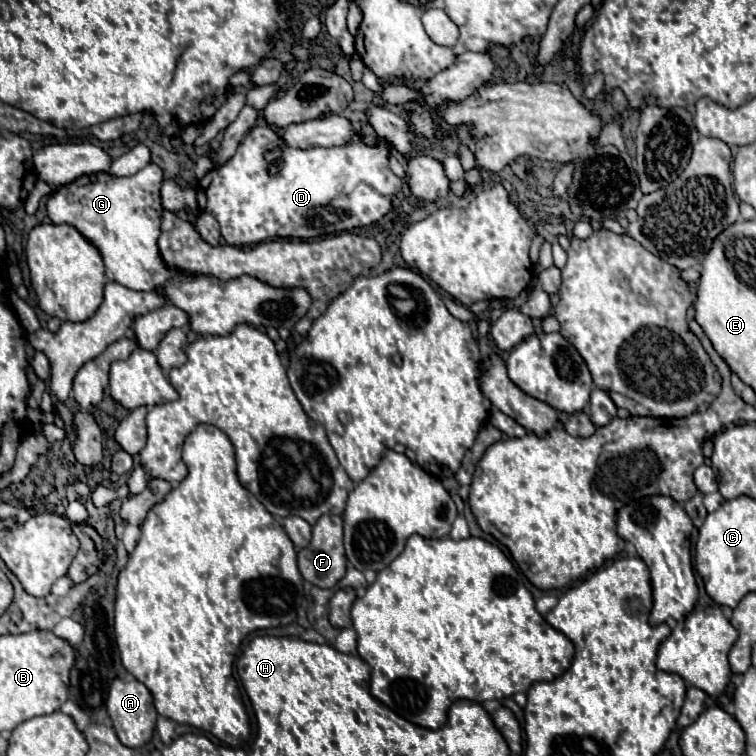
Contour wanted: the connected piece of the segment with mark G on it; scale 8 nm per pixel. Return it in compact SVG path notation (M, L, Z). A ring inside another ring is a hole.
M154 163L130 177L114 177L110 173L82 175L72 183L58 187L46 199L46 213L52 223L74 225L90 243L100 249L108 279L136 291L158 291L176 307L184 309L190 315L190 327L194 333L226 335L232 333L234 325L238 323L264 329L294 329L294 325L306 317L312 301L310 293L306 293L302 287L272 287L256 277L246 275L222 281L216 277L188 275L166 267L156 245L162 217L160 185L162 171Z

